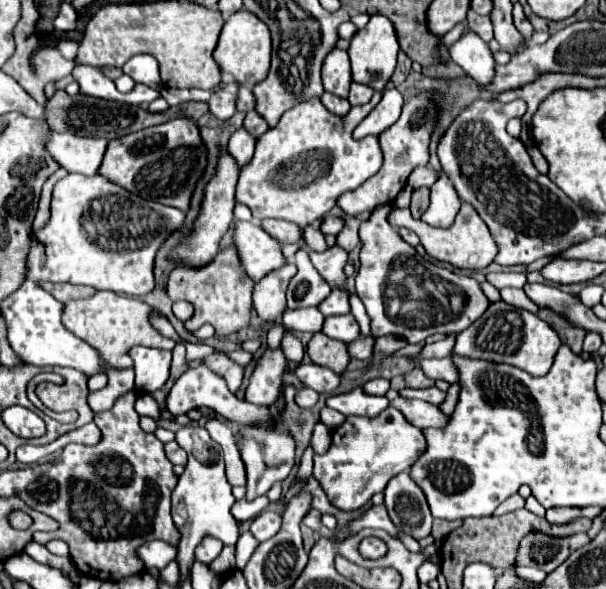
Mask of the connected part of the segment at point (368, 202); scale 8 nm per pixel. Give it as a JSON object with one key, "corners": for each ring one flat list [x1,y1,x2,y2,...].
{"corners":[[420,92,420,94,412,96,408,102,404,102,398,122,392,124,392,128,388,128,380,136,380,150,384,154,382,168,376,172,376,176,368,178,356,190,344,192,336,202,338,208,342,208,342,212,348,216,358,216,362,212,372,212,382,204,394,204,396,196,406,186,410,172,416,166,428,164,428,160,430,160,428,146,430,146,430,138,438,126,438,116,440,116,440,106,438,106,438,94,434,94,434,92]]}

